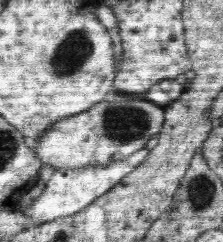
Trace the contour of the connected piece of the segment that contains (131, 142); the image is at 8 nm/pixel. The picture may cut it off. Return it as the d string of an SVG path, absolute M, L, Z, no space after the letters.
M111 94L107 100L94 104L88 111L58 121L48 132L44 133L44 137L30 143L30 148L40 158L40 163L50 164L56 170L83 168L88 164L90 166L101 166L113 161L122 161L135 151L144 148L154 135L163 131L164 123L165 111L158 104L140 97L128 98L127 96Z

